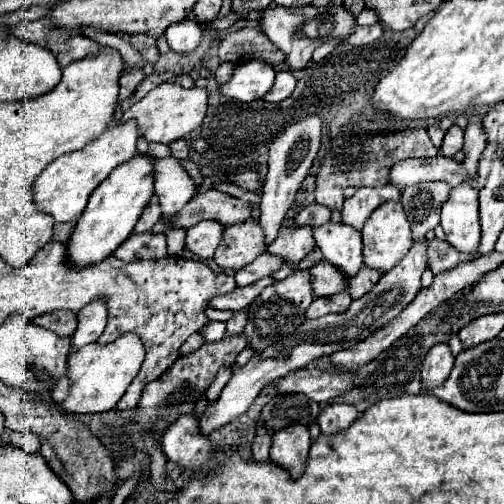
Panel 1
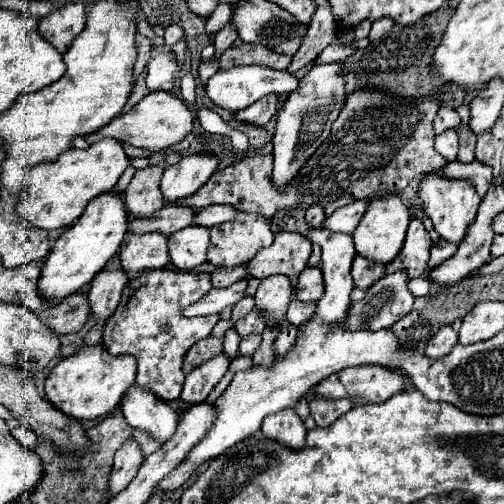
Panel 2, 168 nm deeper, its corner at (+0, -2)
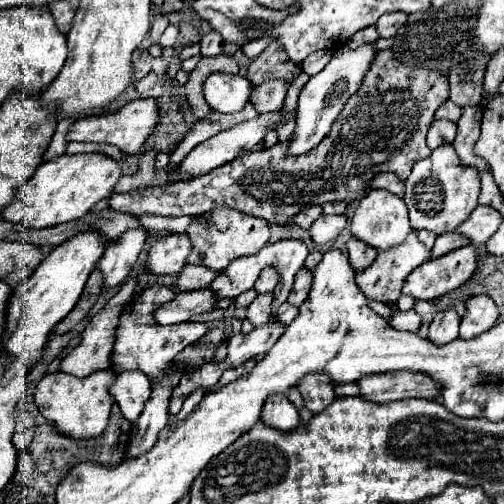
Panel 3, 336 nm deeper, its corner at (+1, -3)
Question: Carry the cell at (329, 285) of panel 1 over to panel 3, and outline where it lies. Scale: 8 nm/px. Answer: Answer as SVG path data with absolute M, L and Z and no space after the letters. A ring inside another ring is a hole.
M301 268L301 270L295 274L295 284L293 284L293 290L291 290L289 298L287 298L289 304L301 306L301 304L307 300L307 292L309 292L309 288L311 288L311 278L313 278L313 274L311 274L311 270L307 270L307 268Z

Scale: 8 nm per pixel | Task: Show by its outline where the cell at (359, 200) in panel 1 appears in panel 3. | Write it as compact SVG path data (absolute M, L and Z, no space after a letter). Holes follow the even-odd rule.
M323 214L323 216L319 216L319 218L313 222L309 234L311 234L313 242L317 242L317 244L327 244L327 242L331 242L333 238L337 238L345 226L347 226L347 216L343 216L343 214L325 216L325 214Z

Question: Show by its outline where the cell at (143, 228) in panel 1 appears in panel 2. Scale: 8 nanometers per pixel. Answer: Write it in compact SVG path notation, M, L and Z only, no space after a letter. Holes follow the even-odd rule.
M144 167L138 169L122 193L122 199L126 203L126 209L134 217L148 217L156 213L160 207L164 207L164 195L160 191L160 179L162 179L162 167Z

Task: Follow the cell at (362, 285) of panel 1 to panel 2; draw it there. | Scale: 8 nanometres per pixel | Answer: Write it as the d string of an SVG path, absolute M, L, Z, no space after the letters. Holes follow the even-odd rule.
M356 255L352 263L352 277L358 289L368 289L370 285L374 285L378 279L384 277L384 263L376 263L364 259L362 255Z

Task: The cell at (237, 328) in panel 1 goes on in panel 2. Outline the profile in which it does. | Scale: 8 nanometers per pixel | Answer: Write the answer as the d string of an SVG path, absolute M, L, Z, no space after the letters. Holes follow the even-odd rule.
M244 297L244 299L240 299L240 301L234 305L232 321L238 321L240 317L248 315L248 311L252 311L252 307L254 307L254 297Z

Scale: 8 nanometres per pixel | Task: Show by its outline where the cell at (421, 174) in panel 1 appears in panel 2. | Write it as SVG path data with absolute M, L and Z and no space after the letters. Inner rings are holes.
M452 161L446 167L440 169L442 175L446 177L456 177L456 179L470 179L478 191L478 195L484 199L490 185L492 185L492 167L484 165L480 161L472 161L472 163L460 163L460 161Z

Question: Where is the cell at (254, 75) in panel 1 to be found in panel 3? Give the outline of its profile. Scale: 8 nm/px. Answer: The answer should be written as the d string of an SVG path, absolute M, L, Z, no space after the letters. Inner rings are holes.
M211 74L203 84L207 104L217 112L239 112L253 92L253 84L239 74Z

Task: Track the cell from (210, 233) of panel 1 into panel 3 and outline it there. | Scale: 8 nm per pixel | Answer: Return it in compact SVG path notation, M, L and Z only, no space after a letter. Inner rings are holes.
M165 234L149 250L147 268L153 274L179 274L187 266L191 240L187 234Z

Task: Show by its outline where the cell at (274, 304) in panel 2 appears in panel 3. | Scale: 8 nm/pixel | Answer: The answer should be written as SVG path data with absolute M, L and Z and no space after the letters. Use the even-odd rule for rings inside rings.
M265 268L265 270L263 270L263 274L259 276L257 284L255 284L257 294L267 294L267 292L273 292L273 290L275 290L275 286L277 286L277 280L279 280L277 272L275 272L273 268Z

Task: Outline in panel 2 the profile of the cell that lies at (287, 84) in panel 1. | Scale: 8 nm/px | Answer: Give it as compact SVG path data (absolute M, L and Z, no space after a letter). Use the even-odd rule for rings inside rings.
M266 95L256 103L252 103L250 107L234 113L234 119L240 123L252 123L264 127L276 115L276 111L278 111L278 95Z

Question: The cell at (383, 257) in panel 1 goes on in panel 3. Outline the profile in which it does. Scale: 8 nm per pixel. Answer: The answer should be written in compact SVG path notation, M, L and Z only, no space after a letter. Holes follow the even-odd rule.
M371 190L367 196L359 200L359 206L351 220L351 232L353 232L353 238L365 242L371 248L383 250L383 252L399 246L411 232L405 202L387 190Z

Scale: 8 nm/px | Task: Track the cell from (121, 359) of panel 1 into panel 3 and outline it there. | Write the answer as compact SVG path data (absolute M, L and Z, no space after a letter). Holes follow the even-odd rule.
M61 370L45 374L35 388L35 404L39 412L57 424L57 430L63 434L69 434L73 438L91 438L99 436L105 426L107 418L113 406L113 396L109 392L111 384L117 380L117 374L113 370L97 370L85 378L69 376Z

